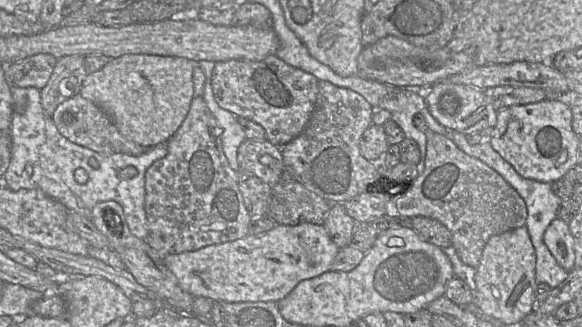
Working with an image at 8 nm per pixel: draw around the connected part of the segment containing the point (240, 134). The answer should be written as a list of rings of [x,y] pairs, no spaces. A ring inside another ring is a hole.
[[[198,61],[195,66],[199,66],[205,75],[205,84],[203,89],[203,100],[221,129],[221,145],[229,167],[237,172],[239,166],[237,163],[237,150],[240,144],[246,139],[244,131],[237,121],[237,117],[219,107],[216,103],[211,87],[211,75],[215,62]]]

